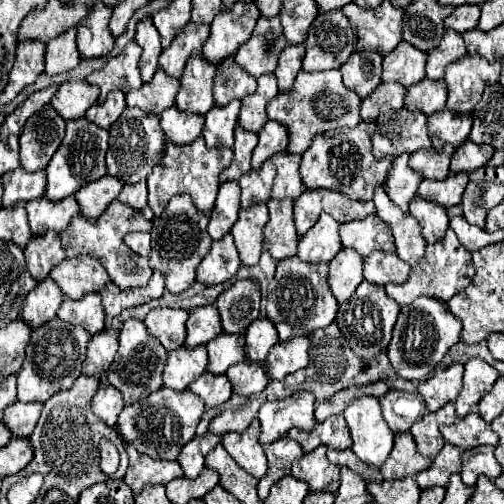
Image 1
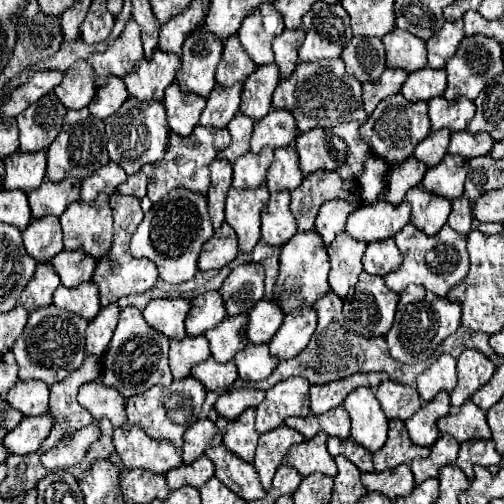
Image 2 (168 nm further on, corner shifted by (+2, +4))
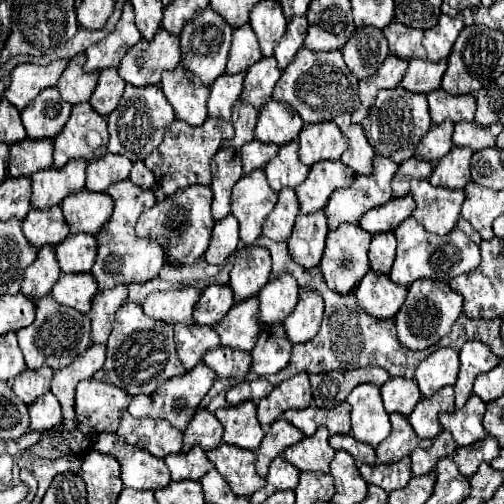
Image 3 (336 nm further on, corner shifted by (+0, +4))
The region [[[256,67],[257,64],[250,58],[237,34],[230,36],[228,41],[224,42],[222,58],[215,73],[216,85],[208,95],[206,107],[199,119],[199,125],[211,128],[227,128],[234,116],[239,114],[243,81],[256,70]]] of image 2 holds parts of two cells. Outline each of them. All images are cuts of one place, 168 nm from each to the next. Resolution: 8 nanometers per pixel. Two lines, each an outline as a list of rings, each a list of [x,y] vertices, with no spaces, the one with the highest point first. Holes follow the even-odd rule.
[[[234,34],[224,42],[222,58],[215,73],[216,83],[230,86],[235,82],[243,82],[256,67],[257,64],[250,58],[237,34]]]
[[[243,82],[230,86],[216,83],[208,95],[207,104],[202,112],[199,125],[211,128],[227,128],[234,116],[239,114]]]

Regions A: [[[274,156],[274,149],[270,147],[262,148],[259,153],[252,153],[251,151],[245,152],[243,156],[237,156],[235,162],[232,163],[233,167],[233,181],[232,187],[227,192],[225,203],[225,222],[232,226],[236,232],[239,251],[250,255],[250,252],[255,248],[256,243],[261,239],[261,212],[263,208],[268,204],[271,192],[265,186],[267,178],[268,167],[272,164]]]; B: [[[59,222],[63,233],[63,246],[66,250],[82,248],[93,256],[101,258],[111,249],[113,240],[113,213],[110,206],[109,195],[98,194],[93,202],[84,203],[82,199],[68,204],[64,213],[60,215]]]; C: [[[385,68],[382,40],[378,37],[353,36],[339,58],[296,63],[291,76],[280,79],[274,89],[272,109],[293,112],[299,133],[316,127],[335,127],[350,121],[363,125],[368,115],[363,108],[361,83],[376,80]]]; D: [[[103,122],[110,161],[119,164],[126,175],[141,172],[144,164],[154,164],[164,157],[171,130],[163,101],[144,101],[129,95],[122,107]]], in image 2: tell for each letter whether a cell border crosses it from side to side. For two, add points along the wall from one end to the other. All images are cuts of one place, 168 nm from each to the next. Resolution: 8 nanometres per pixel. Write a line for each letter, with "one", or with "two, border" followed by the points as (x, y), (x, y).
A: two, border (264, 185), (260, 184), (252, 188), (246, 187), (243, 189), (232, 187)
B: one
C: two, border (341, 57), (345, 70), (360, 83)
D: one

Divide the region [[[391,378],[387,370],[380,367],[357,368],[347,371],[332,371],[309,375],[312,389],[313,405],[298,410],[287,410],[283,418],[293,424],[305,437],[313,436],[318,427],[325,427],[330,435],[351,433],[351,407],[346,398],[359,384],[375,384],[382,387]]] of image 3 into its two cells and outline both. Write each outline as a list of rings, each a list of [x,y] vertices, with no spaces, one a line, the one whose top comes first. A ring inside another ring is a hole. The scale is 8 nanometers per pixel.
[[[380,367],[309,375],[313,405],[320,408],[335,408],[346,401],[355,386],[370,383],[382,387],[389,378],[391,378],[390,373]]]
[[[346,401],[335,408],[310,405],[308,408],[287,410],[283,418],[304,433],[305,437],[313,436],[318,427],[327,428],[330,435],[351,433],[351,407]]]

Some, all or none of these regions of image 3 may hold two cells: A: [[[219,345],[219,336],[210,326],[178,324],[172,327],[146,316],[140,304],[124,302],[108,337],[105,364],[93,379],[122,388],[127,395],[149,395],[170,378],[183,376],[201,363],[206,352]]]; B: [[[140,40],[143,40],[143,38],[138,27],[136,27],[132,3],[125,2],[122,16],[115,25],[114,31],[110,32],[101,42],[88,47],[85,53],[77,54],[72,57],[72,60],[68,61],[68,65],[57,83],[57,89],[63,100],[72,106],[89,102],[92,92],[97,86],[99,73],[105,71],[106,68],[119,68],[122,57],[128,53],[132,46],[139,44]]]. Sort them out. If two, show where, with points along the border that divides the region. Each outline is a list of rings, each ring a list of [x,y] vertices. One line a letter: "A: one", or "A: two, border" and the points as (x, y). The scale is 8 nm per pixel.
A: two, border (173, 327), (173, 340), (177, 358), (187, 370)
B: two, border (85, 53), (83, 68), (86, 71), (98, 73)

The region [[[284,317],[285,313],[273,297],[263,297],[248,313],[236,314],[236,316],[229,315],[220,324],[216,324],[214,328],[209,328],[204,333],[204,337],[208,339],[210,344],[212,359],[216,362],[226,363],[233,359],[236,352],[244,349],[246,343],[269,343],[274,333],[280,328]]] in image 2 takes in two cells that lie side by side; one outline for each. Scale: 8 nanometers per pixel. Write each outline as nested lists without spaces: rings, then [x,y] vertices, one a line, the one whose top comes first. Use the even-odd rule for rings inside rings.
[[[273,297],[262,298],[248,313],[247,340],[267,344],[284,321],[285,313]]]
[[[247,313],[229,315],[214,328],[204,333],[210,344],[211,356],[216,362],[226,363],[233,359],[236,352],[244,349],[247,340]]]

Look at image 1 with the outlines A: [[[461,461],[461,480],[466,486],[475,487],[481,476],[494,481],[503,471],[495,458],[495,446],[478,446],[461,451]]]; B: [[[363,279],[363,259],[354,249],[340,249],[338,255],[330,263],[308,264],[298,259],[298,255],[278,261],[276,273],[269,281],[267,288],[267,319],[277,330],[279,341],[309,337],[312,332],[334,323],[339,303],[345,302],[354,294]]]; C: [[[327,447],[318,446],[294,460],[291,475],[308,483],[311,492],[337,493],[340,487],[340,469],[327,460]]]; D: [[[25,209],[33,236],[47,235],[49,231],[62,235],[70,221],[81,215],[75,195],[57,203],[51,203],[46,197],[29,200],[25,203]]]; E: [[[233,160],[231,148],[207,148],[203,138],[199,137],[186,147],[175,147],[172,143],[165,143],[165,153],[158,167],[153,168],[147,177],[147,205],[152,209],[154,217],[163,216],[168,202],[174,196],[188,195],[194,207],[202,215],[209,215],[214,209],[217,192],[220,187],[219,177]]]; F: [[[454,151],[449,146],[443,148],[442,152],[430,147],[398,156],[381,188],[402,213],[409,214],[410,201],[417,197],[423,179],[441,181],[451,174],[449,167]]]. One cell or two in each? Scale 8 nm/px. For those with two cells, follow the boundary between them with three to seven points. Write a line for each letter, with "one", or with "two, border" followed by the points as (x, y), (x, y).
A: one
B: two, border (328, 263), (326, 282), (328, 289), (338, 303)
C: one
D: one
E: one
F: two, border (411, 154), (408, 159), (408, 166), (423, 178)

